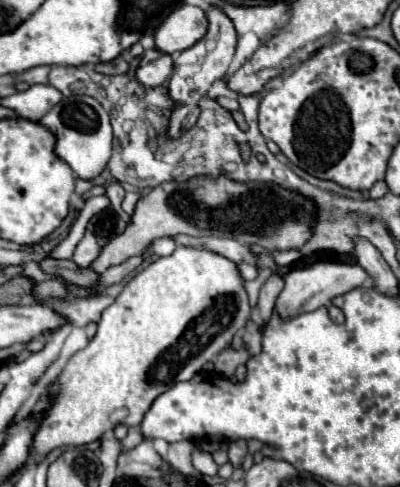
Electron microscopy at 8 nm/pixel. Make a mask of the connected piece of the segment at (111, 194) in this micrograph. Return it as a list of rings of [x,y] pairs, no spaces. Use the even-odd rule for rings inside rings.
[[[114,182],[114,184],[110,184],[110,186],[106,188],[106,196],[110,198],[112,208],[114,208],[114,210],[120,210],[120,202],[122,202],[122,198],[124,198],[124,188],[122,188],[118,182]]]

